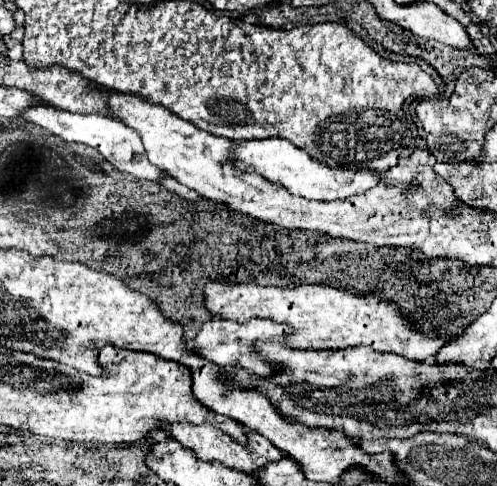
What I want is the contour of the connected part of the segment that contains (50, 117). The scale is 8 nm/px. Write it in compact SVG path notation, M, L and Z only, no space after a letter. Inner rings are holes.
M42 105L30 107L30 109L24 111L22 117L30 123L36 123L36 125L44 127L46 131L50 131L52 135L58 135L64 141L94 147L116 169L120 169L124 173L130 173L138 179L148 179L148 181L160 183L162 177L164 177L162 171L146 159L146 151L144 151L140 135L134 129L126 127L120 119L112 119L112 117L104 117L104 115L80 115L80 113L70 113L70 111L64 111L64 109L58 109L58 107L50 107L50 105L48 107L46 105L44 107Z

